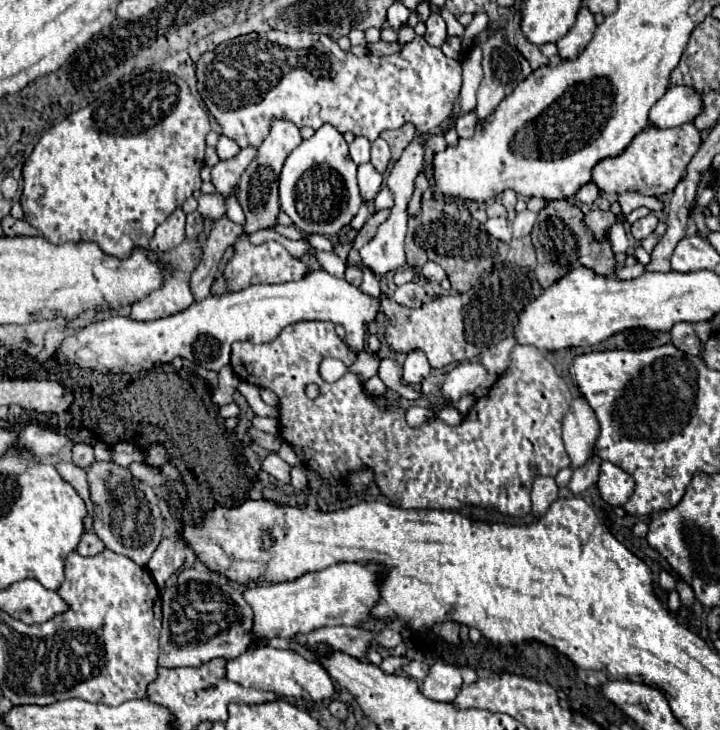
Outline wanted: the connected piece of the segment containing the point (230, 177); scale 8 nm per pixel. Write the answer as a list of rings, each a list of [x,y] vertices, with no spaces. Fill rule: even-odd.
[[[246,147],[236,157],[216,163],[212,167],[212,185],[216,187],[216,191],[224,193],[224,195],[230,195],[234,185],[236,185],[236,181],[242,177],[242,173],[246,171],[246,167],[254,159],[254,155],[256,155],[256,149]]]

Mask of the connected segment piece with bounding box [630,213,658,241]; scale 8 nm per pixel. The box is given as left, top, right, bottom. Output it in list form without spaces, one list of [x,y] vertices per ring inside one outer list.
[[[650,213],[648,217],[644,217],[644,219],[638,219],[636,223],[632,223],[632,235],[634,235],[634,239],[638,239],[638,241],[642,241],[642,239],[646,239],[650,233],[654,233],[654,229],[656,229],[656,225],[658,225],[658,219]]]

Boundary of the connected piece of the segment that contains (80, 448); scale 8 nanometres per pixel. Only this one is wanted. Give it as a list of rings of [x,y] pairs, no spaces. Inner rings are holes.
[[[76,443],[72,449],[72,457],[74,457],[76,467],[90,467],[94,463],[94,449],[92,445]]]

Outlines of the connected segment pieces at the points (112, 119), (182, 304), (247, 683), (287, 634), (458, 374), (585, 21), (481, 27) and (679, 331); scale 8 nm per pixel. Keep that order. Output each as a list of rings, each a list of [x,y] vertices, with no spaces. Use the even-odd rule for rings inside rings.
[[[148,71],[142,73],[134,79],[130,79],[128,83],[124,83],[120,89],[116,91],[108,91],[106,95],[102,95],[100,99],[96,99],[94,103],[90,103],[88,107],[72,113],[70,117],[66,117],[62,123],[54,125],[52,129],[48,129],[42,139],[38,141],[38,145],[34,147],[34,151],[30,153],[30,157],[24,163],[22,169],[22,179],[24,179],[24,189],[22,189],[22,209],[24,209],[24,219],[34,225],[48,241],[52,241],[54,245],[64,245],[68,241],[94,241],[100,245],[100,249],[108,255],[114,257],[128,257],[132,253],[134,247],[148,247],[156,227],[178,207],[182,207],[182,203],[200,189],[202,179],[200,179],[200,169],[204,165],[204,149],[206,149],[206,133],[210,131],[210,117],[208,113],[198,105],[198,101],[190,95],[188,85],[182,79],[170,77],[170,75],[160,75],[158,71]]]
[[[170,277],[164,281],[160,289],[152,291],[148,297],[134,303],[130,317],[136,321],[154,321],[154,319],[180,313],[192,303],[194,303],[194,297],[188,283],[178,277]]]
[[[258,647],[254,651],[242,653],[226,665],[226,677],[244,687],[254,687],[262,691],[272,691],[288,699],[306,699],[316,703],[328,703],[334,695],[334,683],[320,663],[306,661],[296,651],[280,651],[274,647]]]
[[[336,563],[332,567],[326,567],[316,573],[306,573],[298,577],[296,581],[286,581],[286,583],[272,583],[264,587],[250,587],[242,595],[248,601],[252,613],[254,613],[254,623],[252,623],[252,633],[256,637],[282,637],[282,639],[292,639],[298,633],[312,633],[314,629],[328,627],[328,625],[356,625],[360,619],[368,617],[370,607],[378,601],[378,583],[384,575],[384,569],[374,565],[374,563]]]
[[[476,361],[460,363],[448,373],[442,387],[442,395],[446,397],[446,401],[458,401],[460,397],[474,393],[478,387],[490,389],[496,381],[498,381],[498,375],[488,373],[488,369],[482,363],[476,363]]]
[[[582,5],[574,27],[556,43],[560,57],[562,59],[578,57],[584,51],[584,47],[590,43],[590,39],[594,35],[594,29],[596,29],[594,15],[590,13],[590,9],[586,5]]]
[[[485,12],[476,13],[473,17],[472,22],[465,28],[464,40],[461,44],[460,50],[460,61],[465,57],[466,52],[472,46],[474,38],[482,33],[489,24],[489,17]]]
[[[676,323],[670,329],[672,335],[672,345],[688,355],[700,355],[700,339],[694,333],[692,323]]]

